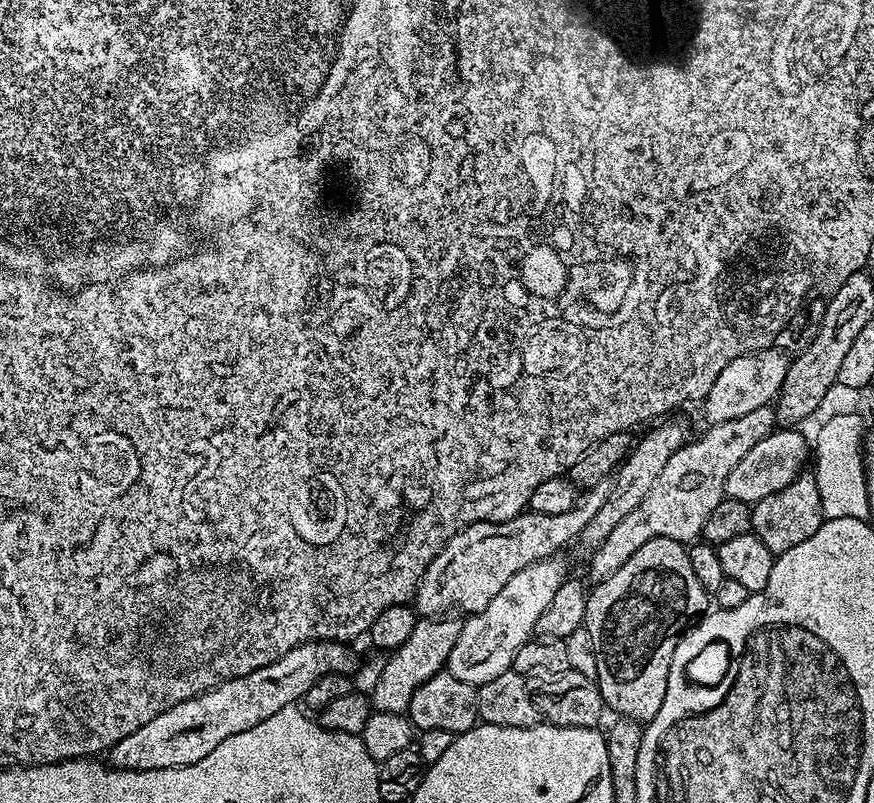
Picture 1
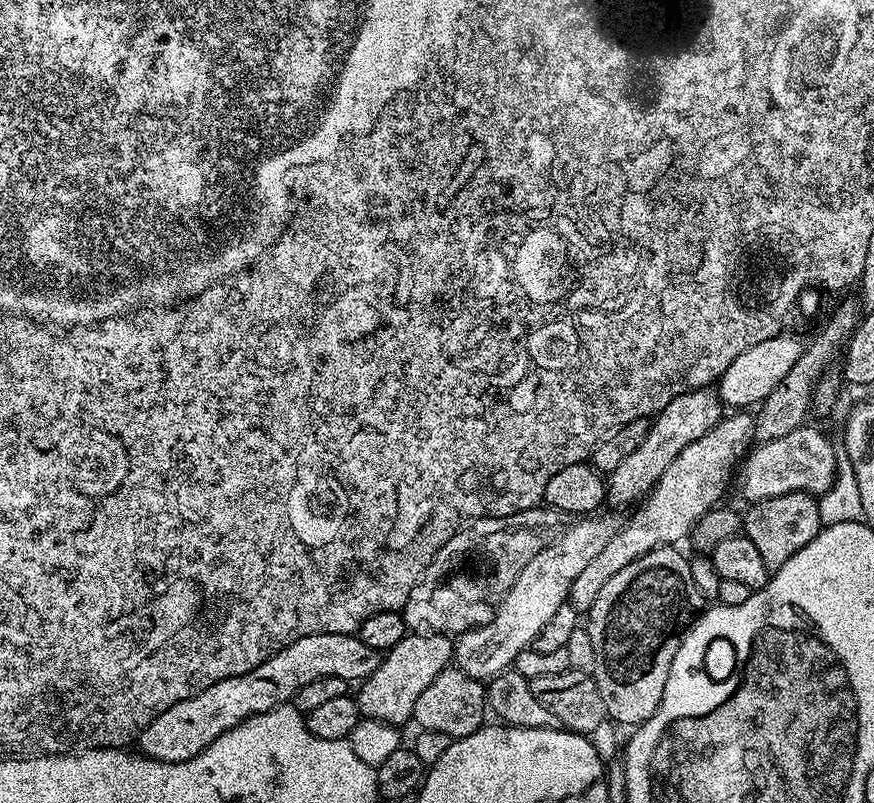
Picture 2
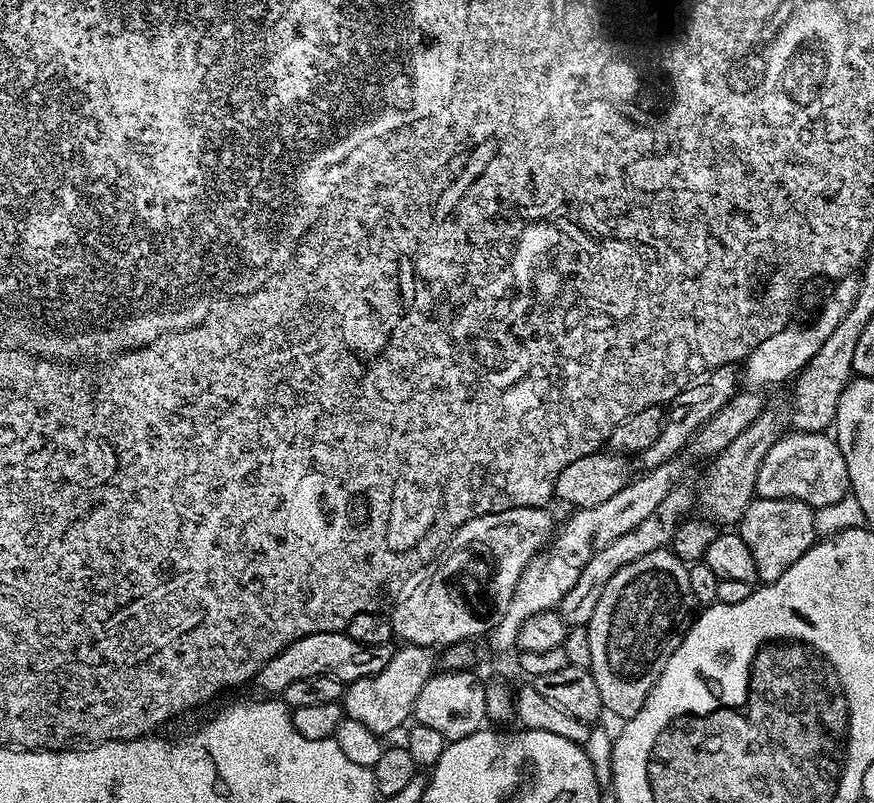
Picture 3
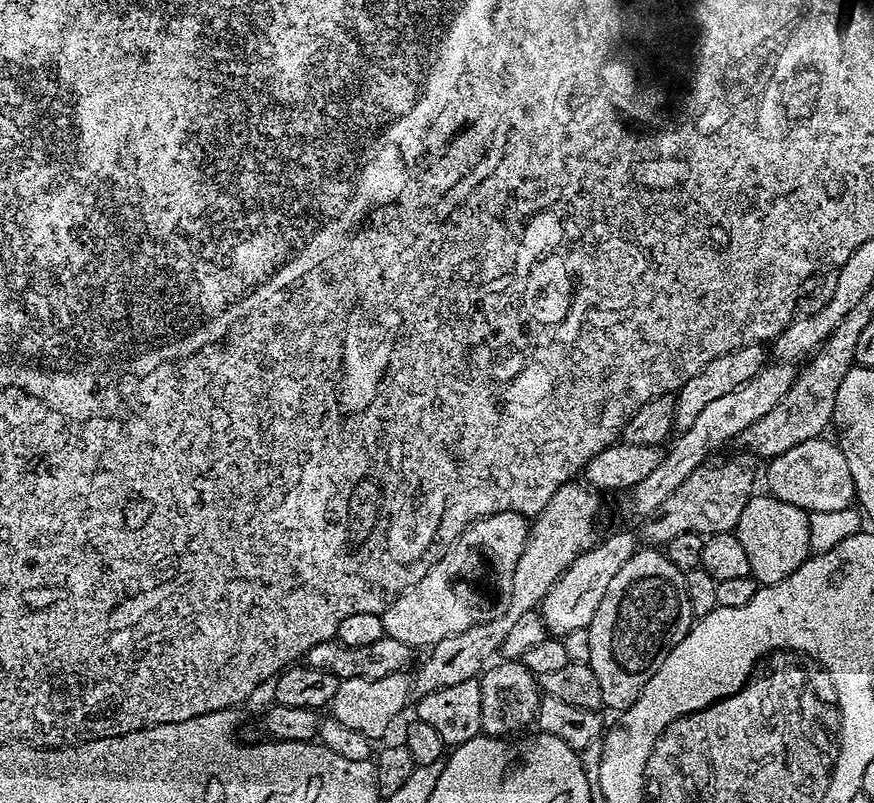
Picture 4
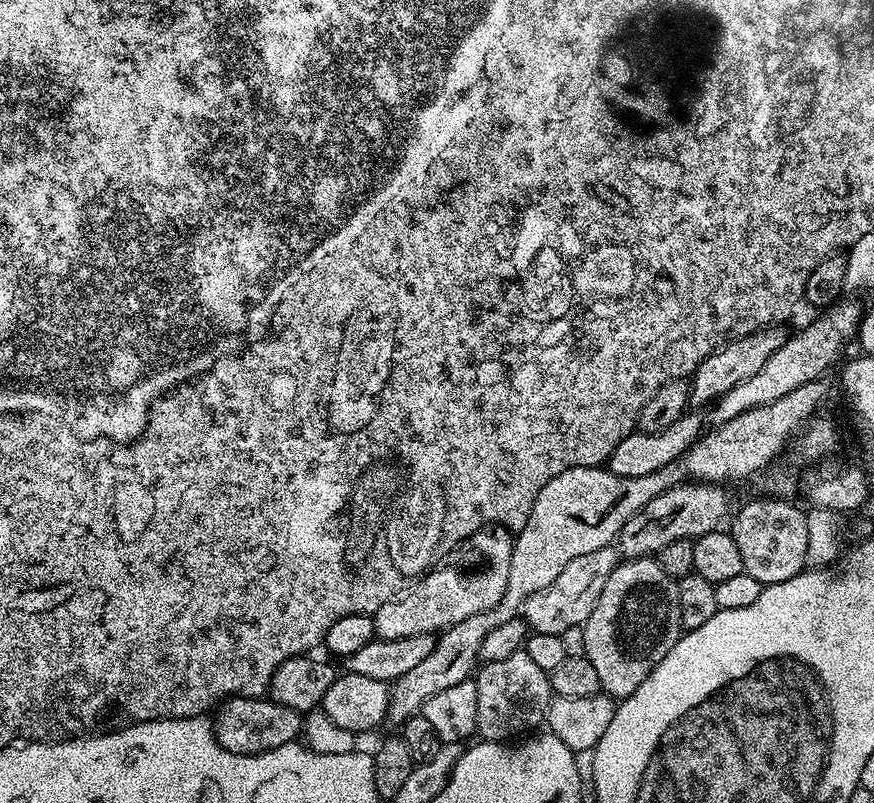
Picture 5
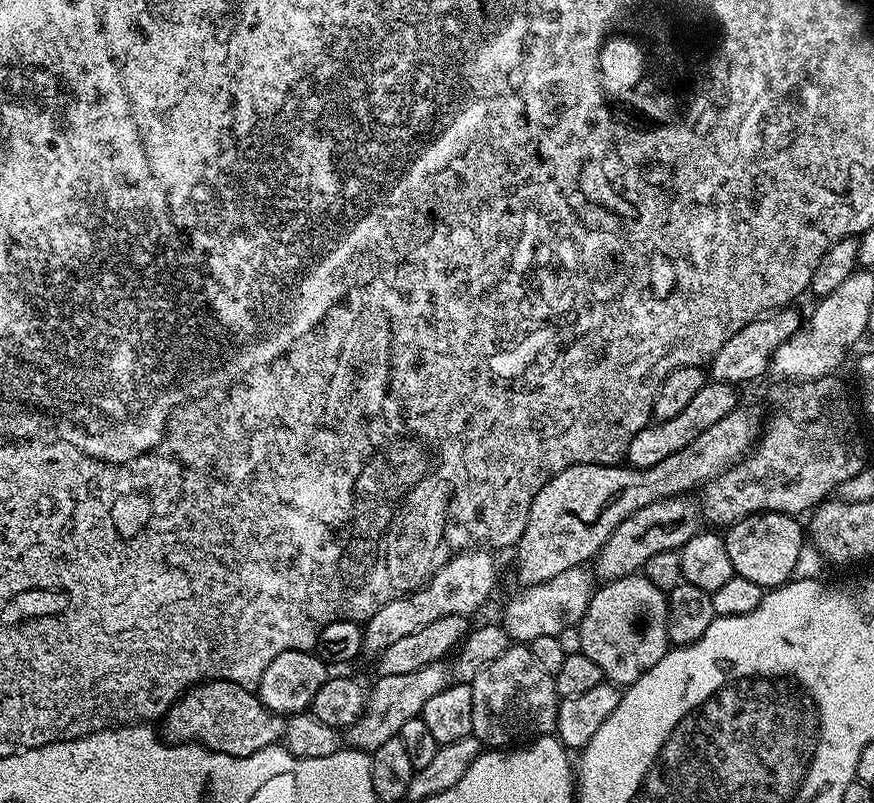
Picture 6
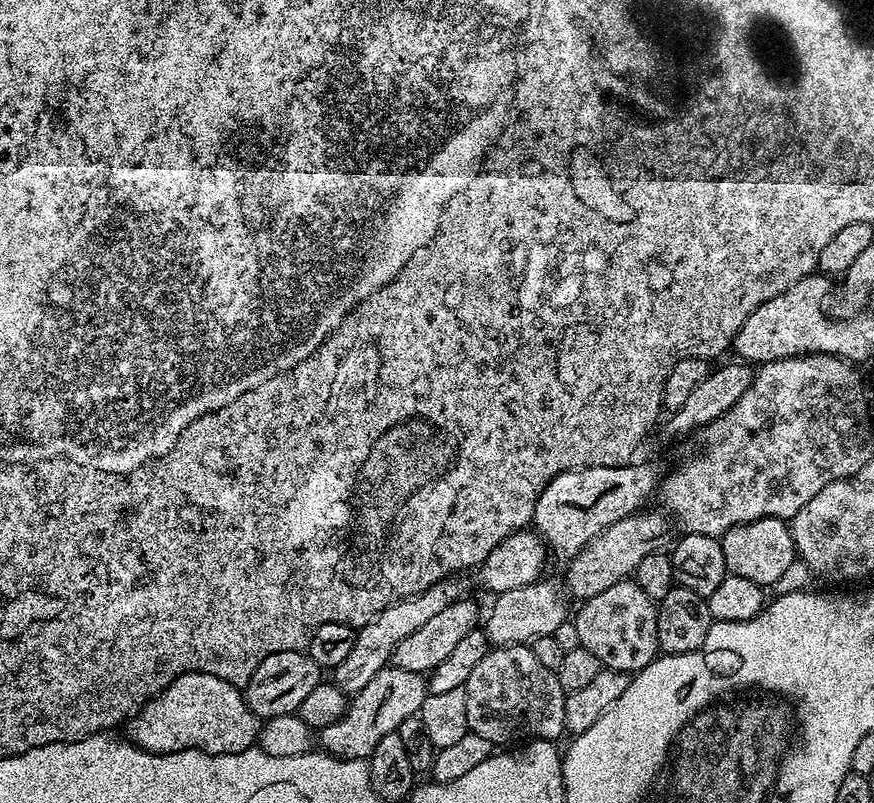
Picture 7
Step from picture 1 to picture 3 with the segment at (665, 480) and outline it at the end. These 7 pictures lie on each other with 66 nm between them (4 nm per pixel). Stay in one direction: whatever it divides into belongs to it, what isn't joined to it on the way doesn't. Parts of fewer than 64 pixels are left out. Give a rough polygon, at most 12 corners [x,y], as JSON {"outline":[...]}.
{"outline":[[672,488],[642,526],[594,554],[558,609],[588,625],[606,582],[671,545],[694,508],[694,492]]}

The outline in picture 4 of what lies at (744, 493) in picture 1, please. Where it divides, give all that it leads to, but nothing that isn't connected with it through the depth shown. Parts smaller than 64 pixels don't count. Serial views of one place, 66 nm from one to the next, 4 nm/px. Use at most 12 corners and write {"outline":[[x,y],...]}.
{"outline":[[839,443],[771,457],[767,491],[809,514],[853,507]]}

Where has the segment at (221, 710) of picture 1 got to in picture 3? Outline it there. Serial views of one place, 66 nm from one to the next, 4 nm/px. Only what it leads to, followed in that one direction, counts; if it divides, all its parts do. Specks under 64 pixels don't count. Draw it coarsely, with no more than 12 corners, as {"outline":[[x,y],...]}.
{"outline":[[347,631],[286,645],[254,684],[283,694],[290,682],[341,682],[386,670],[392,644],[366,646]]}

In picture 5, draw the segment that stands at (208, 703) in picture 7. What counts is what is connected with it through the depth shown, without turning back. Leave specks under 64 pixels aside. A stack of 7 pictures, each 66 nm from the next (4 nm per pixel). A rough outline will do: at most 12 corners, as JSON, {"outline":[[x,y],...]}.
{"outline":[[233,696],[214,712],[226,750],[256,756],[297,743],[304,716]]}

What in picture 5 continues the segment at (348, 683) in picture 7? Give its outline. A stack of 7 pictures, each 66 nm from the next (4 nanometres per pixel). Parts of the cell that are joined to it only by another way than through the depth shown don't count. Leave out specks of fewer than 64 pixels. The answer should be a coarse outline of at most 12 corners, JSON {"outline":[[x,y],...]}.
{"outline":[[466,537],[374,613],[377,637],[432,636],[498,606],[513,537]]}

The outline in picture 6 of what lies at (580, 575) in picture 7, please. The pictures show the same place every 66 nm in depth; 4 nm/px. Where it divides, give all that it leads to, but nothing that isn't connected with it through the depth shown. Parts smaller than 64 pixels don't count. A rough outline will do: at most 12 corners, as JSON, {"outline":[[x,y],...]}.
{"outline":[[687,495],[650,502],[595,557],[601,581],[635,576],[702,528]]}

